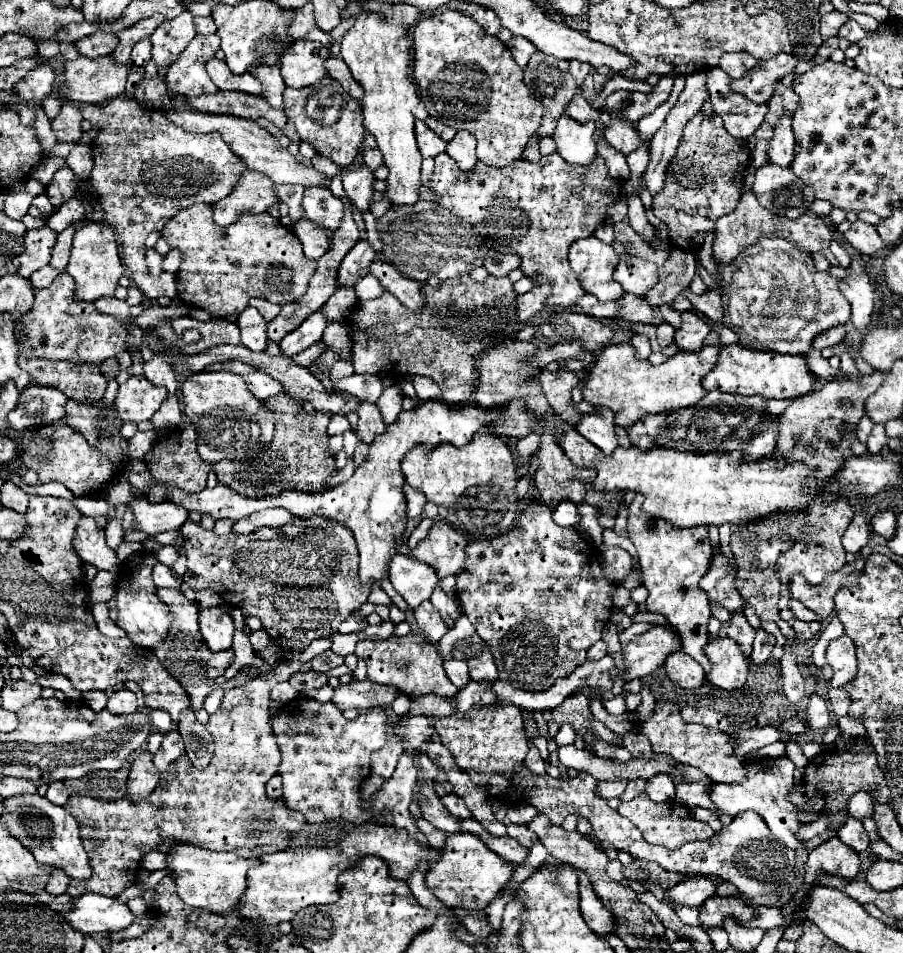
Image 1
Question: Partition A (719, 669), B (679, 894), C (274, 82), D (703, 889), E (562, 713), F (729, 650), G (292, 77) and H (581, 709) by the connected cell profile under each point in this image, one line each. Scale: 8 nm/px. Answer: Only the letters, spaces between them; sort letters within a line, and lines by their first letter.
A F
B D
C
E H
G

